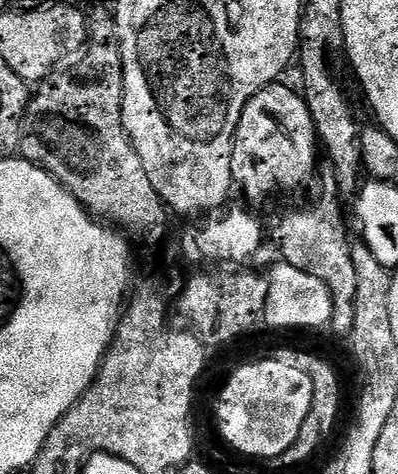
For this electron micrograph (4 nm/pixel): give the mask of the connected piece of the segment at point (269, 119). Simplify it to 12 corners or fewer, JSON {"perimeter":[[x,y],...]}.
{"perimeter":[[270,83],[245,105],[231,177],[251,203],[316,174],[313,117]]}

